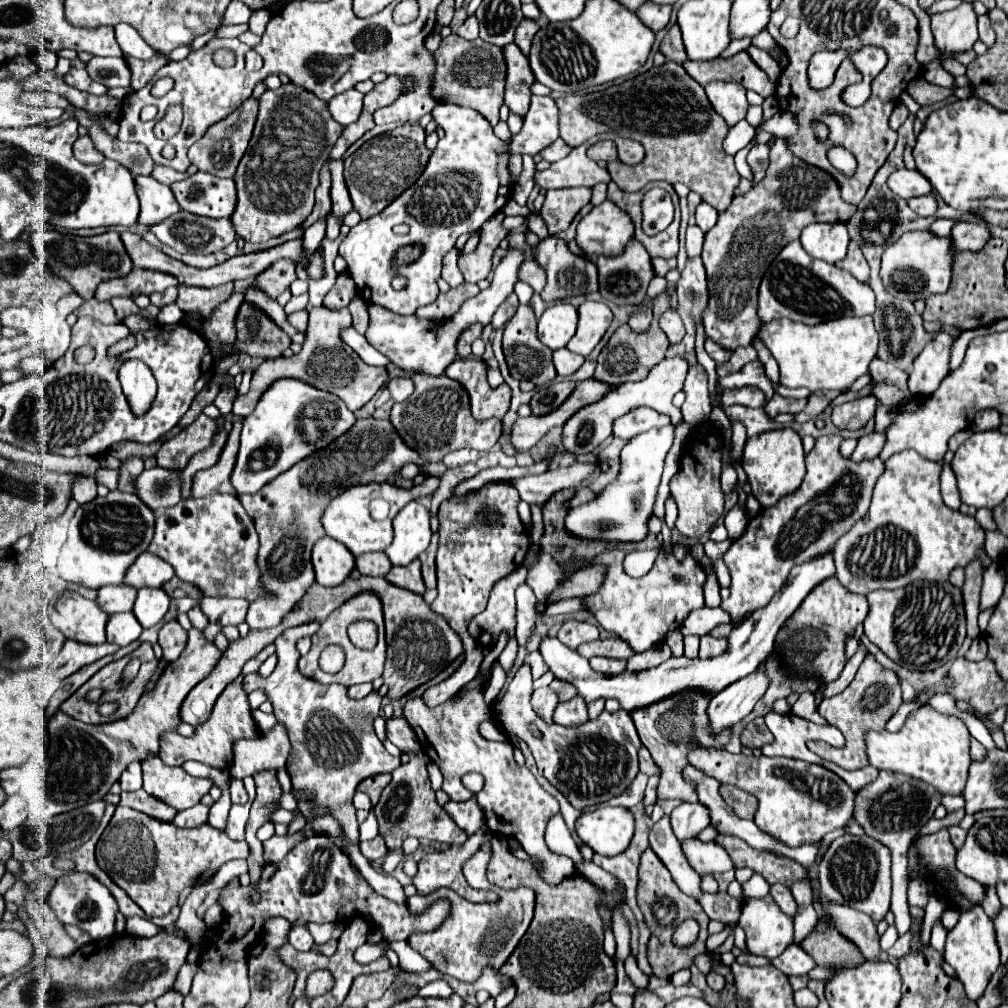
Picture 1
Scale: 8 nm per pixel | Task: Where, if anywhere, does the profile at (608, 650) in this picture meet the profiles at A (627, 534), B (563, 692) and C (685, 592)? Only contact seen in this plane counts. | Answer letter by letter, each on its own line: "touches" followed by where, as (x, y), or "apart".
A: apart
B: apart
C: touches (626, 643)

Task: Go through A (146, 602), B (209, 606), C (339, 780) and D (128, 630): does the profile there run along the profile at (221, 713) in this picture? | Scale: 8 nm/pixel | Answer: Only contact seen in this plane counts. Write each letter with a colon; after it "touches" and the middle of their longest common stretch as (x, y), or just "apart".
A: apart
B: apart
C: touches (242, 686)
D: apart

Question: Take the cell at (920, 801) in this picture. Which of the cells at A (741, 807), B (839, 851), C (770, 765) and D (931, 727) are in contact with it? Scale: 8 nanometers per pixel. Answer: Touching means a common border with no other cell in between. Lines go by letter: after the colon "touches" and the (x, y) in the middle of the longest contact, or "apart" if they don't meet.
A: apart
B: touches (890, 866)
C: touches (853, 805)
D: touches (918, 779)

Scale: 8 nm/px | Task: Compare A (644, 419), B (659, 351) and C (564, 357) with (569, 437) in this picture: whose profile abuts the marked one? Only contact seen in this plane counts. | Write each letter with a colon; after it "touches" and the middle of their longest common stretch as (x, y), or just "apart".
A: touches (638, 408)
B: touches (641, 379)
C: apart

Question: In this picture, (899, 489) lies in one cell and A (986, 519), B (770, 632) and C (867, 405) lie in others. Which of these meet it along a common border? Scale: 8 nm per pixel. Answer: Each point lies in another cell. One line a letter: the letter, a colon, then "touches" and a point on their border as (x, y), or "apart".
A: touches (979, 523)
B: touches (833, 562)
C: apart

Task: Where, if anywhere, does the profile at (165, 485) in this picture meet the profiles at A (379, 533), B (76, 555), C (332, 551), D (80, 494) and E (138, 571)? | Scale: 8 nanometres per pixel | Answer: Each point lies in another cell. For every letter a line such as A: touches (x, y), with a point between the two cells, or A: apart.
A: apart
B: touches (144, 503)
C: apart
D: apart
E: apart

